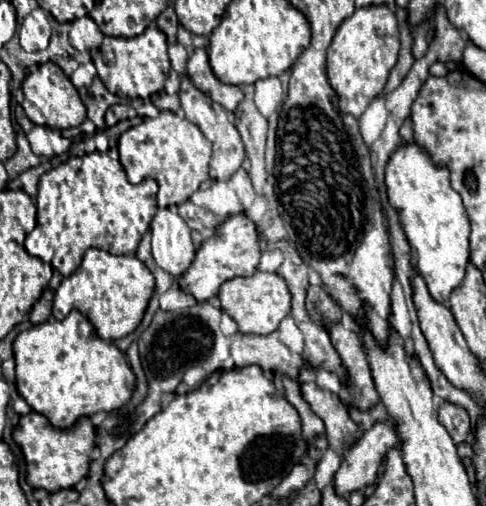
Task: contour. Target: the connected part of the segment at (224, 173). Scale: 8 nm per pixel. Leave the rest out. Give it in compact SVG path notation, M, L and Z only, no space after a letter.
M181 74L179 98L181 98L181 108L185 112L185 118L191 120L193 124L197 124L199 130L213 144L213 158L211 158L211 166L209 166L209 176L213 180L229 180L229 176L233 176L233 172L237 172L241 168L243 158L245 158L245 148L243 148L243 142L241 142L239 132L231 124L225 108L221 108L221 104L217 104L209 96L205 96L201 90L197 90L195 84L189 80L187 74Z

